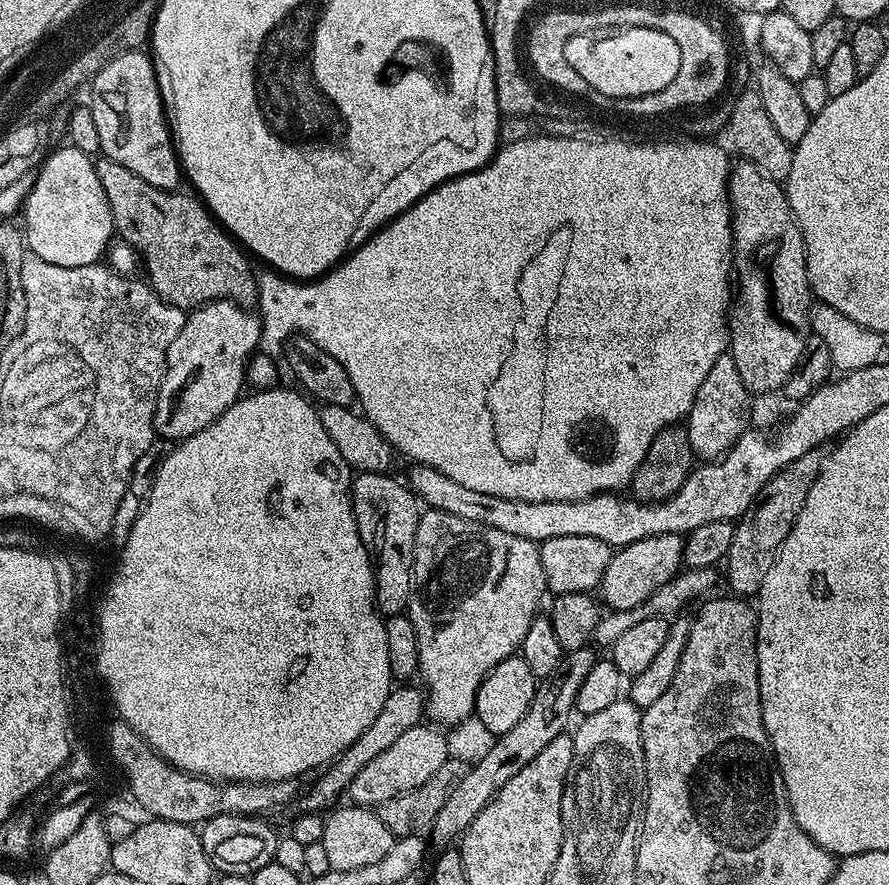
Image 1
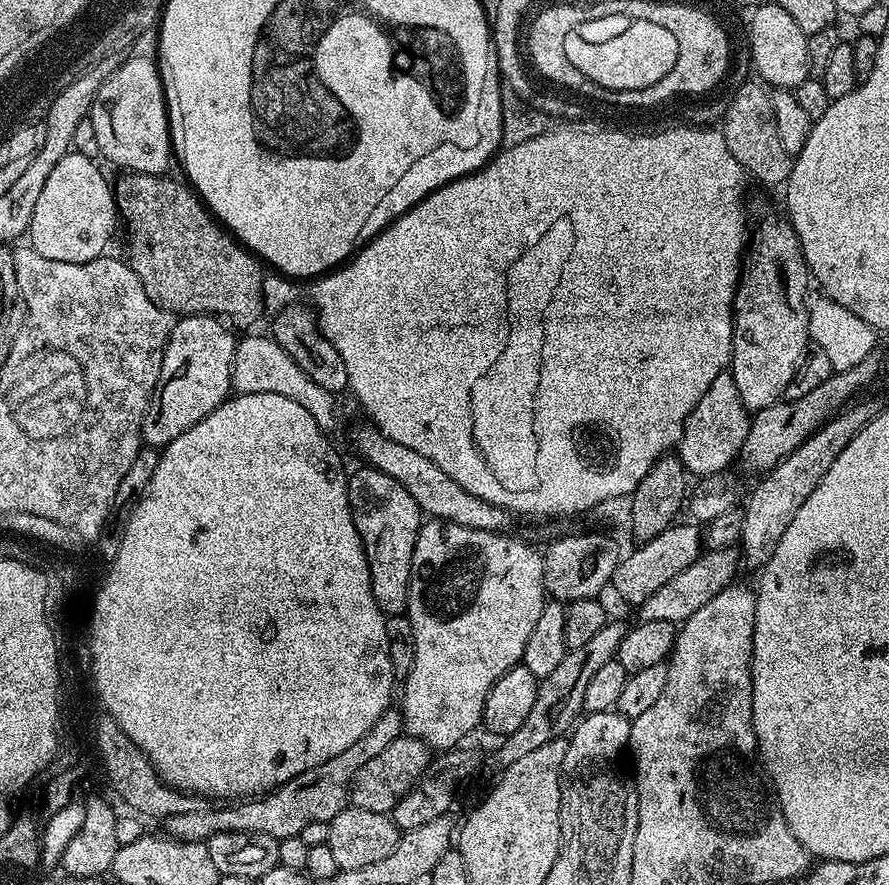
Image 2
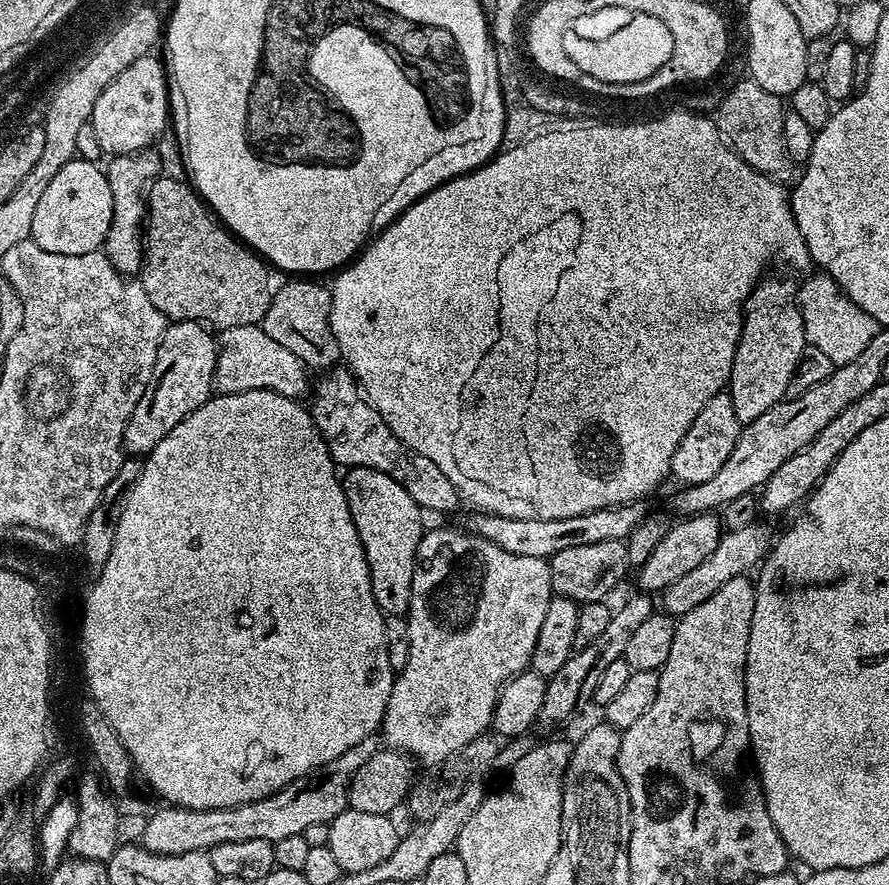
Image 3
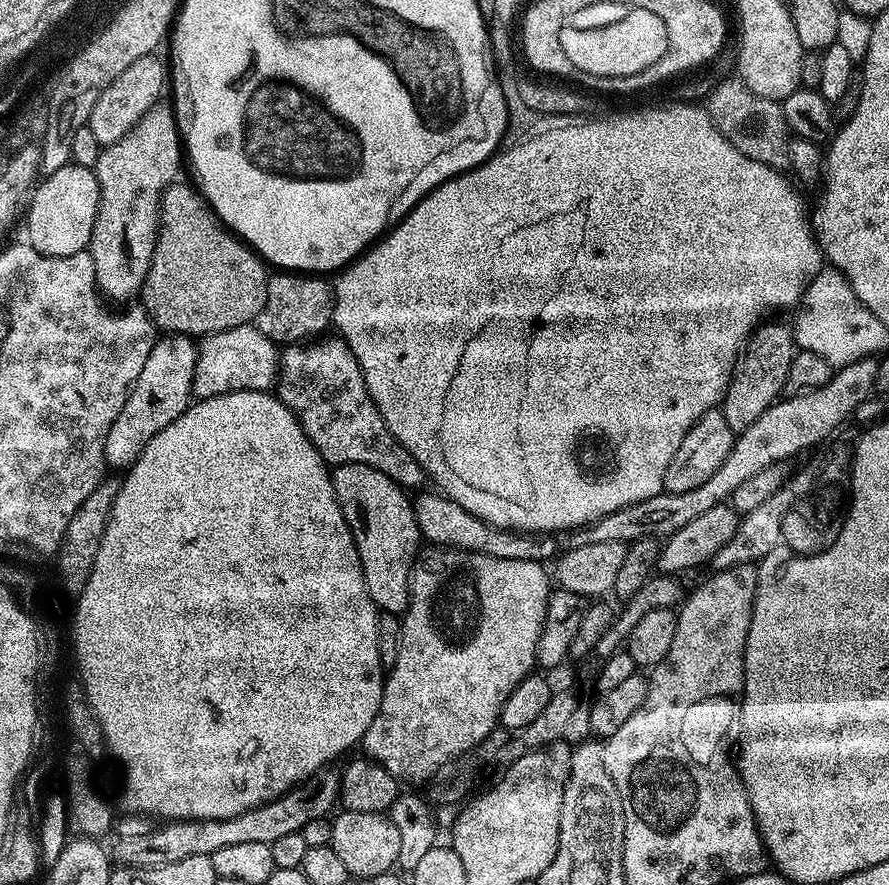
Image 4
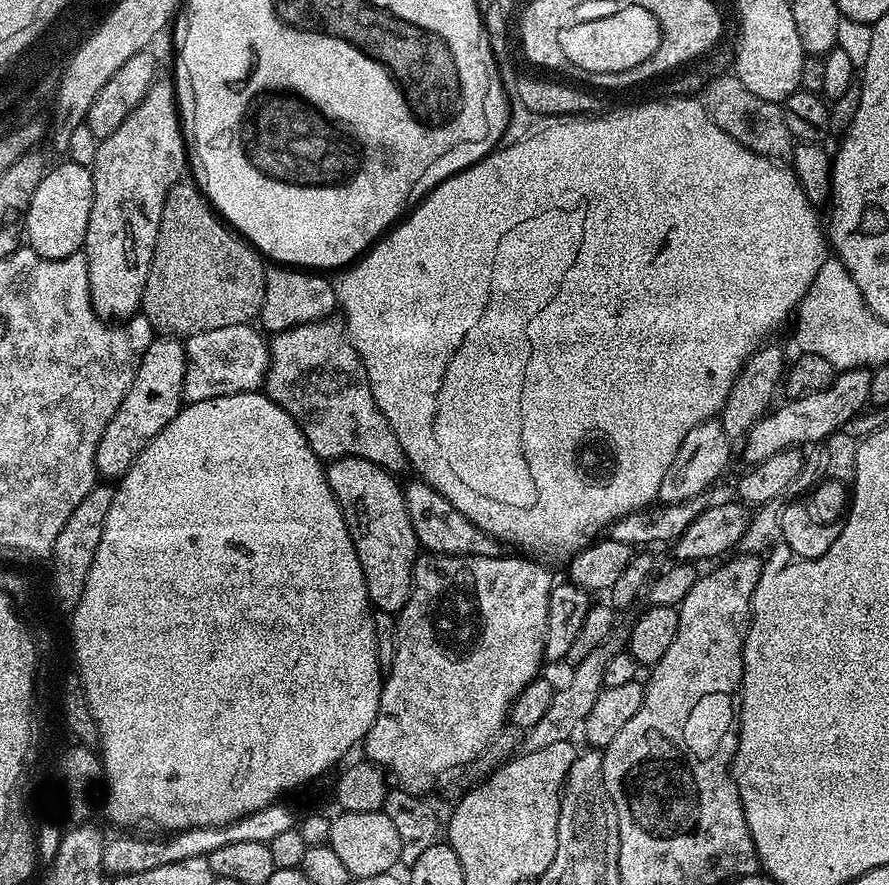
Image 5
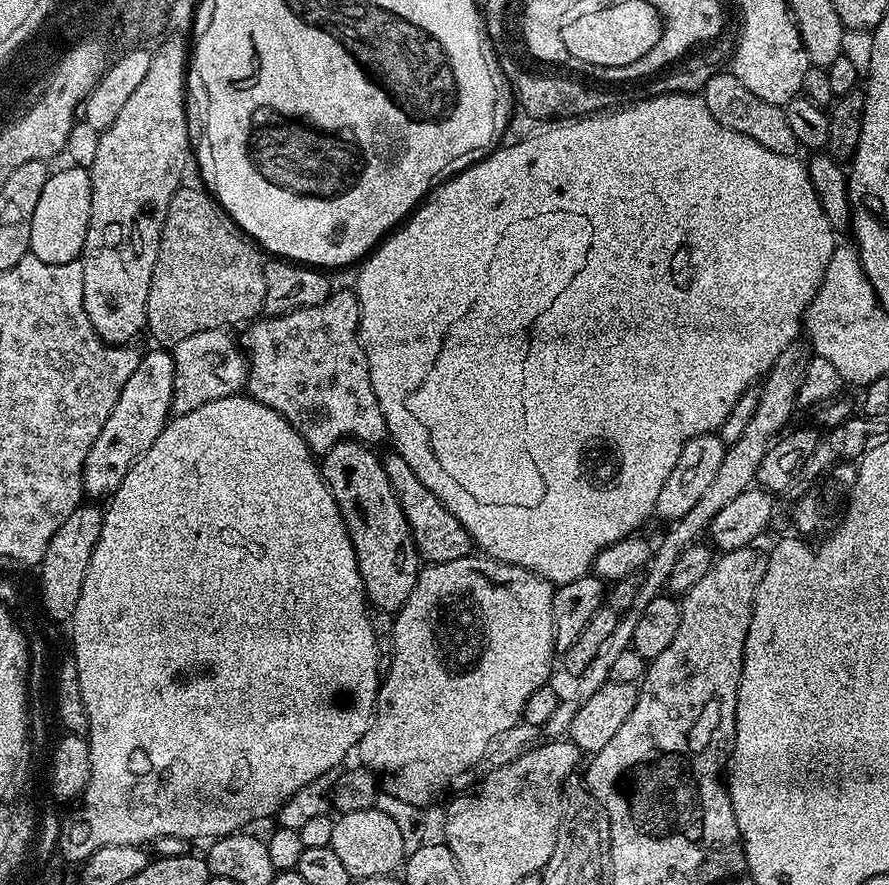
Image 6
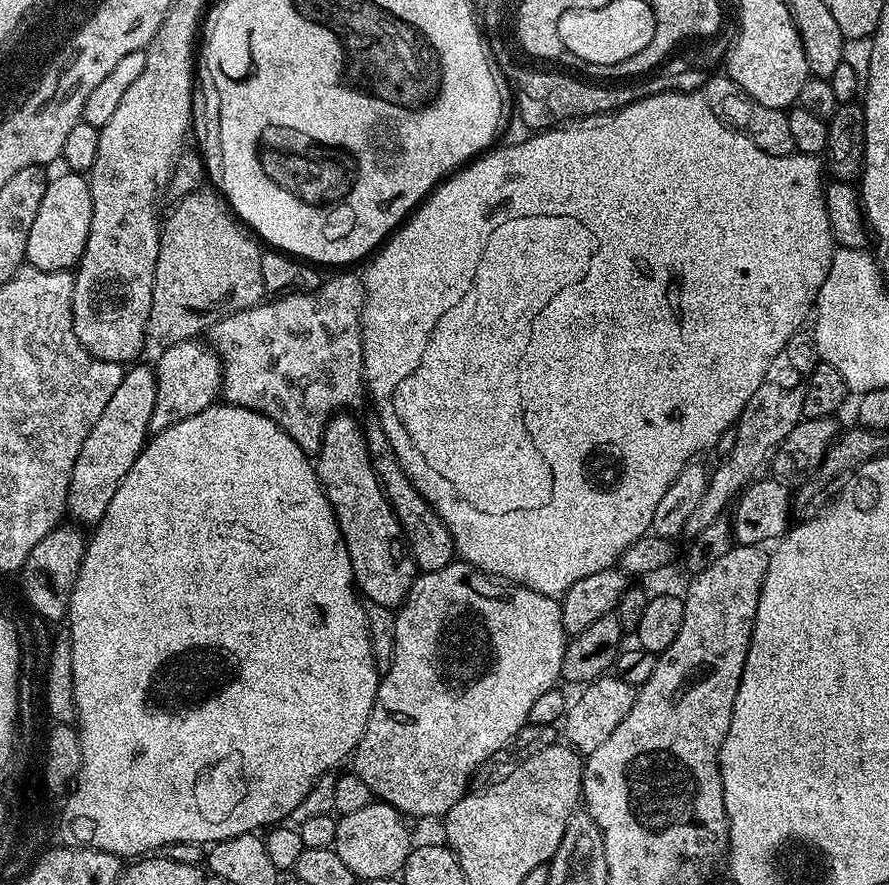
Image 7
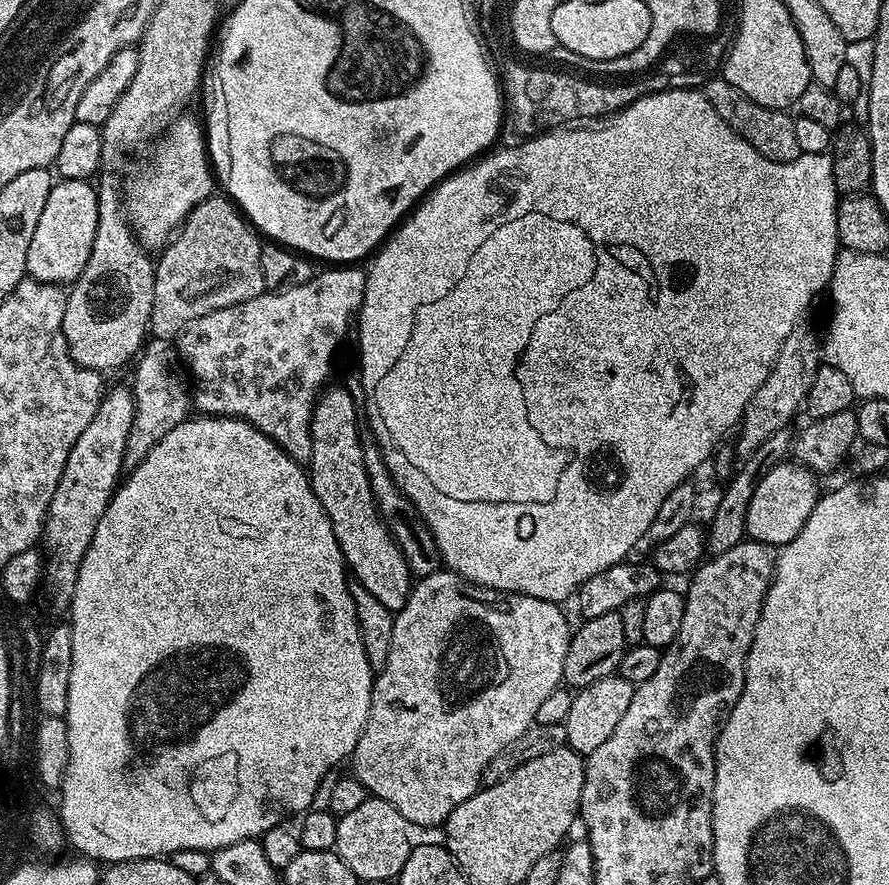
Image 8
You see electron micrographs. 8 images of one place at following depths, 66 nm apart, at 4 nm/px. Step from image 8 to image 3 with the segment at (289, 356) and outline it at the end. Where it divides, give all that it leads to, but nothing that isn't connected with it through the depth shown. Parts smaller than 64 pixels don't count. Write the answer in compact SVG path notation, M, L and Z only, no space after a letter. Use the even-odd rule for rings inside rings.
M337 366L321 376L324 377L317 384L315 381L310 392L310 411L337 466L369 468L390 474L390 478L394 478L394 482L398 482L398 486L402 486L402 490L406 490L422 510L452 512L461 507L462 501L454 482L450 482L450 478L430 462L430 458L406 447L394 430L382 422L382 414L368 403L368 397L360 391L360 385L347 367Z

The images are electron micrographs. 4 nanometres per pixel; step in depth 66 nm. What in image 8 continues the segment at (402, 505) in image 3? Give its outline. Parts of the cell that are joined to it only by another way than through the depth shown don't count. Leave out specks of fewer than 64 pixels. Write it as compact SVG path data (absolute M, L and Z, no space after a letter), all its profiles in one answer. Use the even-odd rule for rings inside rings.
M328 386L317 396L310 422L310 479L318 502L322 502L322 510L326 510L326 518L330 518L330 526L334 526L334 538L338 538L351 579L395 614L406 606L414 577L402 550L380 517L374 494L370 494L370 478L366 478L366 462L360 445L362 420L356 417L356 408L358 412L357 397L355 400L344 388Z

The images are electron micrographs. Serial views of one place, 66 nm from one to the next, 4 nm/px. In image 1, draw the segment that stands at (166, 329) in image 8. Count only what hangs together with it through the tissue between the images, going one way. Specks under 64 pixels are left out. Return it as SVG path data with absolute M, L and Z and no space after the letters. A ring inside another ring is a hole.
M107 158L97 159L95 166L98 182L102 182L102 190L106 194L106 202L110 202L115 235L134 249L143 267L144 264L148 267L147 283L162 300L185 310L199 308L211 300L229 300L245 310L251 309L257 303L257 273L252 272L253 261L195 195L183 196L183 191L180 190L150 186L150 182L126 170L126 166Z

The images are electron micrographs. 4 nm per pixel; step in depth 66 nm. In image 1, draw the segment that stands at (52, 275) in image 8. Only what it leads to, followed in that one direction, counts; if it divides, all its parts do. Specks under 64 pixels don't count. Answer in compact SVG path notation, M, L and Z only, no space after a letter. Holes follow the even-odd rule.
M63 146L51 151L35 175L36 182L22 209L24 224L22 232L26 237L26 248L29 253L42 262L54 262L54 266L90 266L97 263L109 251L114 240L110 202L106 202L106 194L102 190L102 182L98 182L98 174L93 157L82 150L71 146Z

